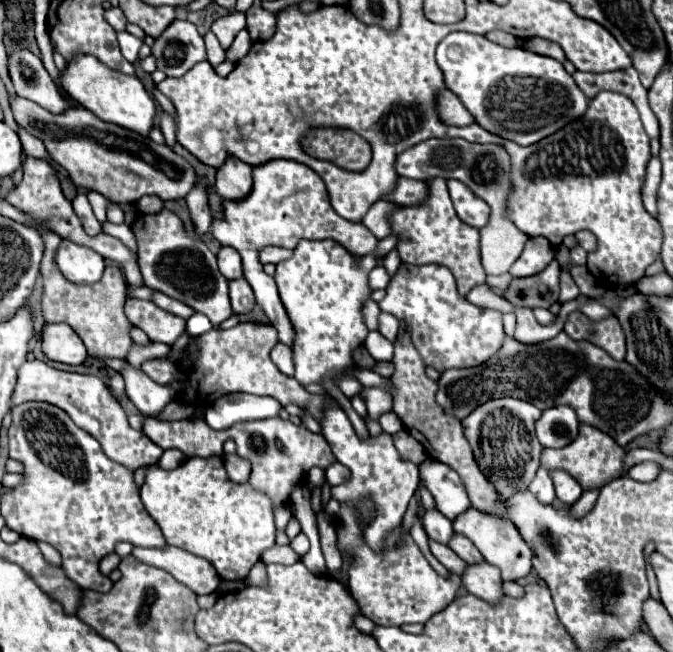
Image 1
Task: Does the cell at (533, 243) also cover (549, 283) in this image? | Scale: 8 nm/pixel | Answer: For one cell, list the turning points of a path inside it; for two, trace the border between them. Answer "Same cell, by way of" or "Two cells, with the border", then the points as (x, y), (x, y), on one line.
Two cells, with the border (512, 277), (536, 275), (543, 271), (553, 259), (556, 259)

